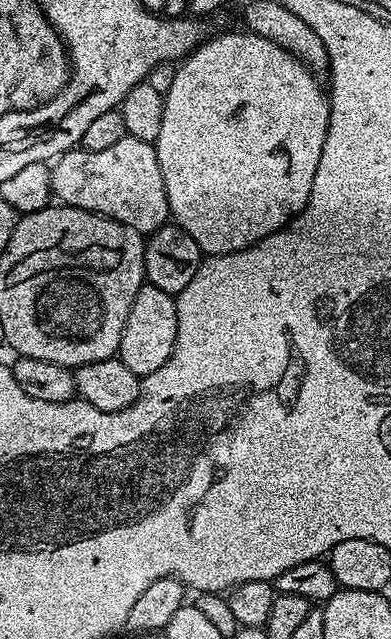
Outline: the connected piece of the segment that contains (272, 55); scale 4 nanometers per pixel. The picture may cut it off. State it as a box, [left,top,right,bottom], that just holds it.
[154,31,330,255]

